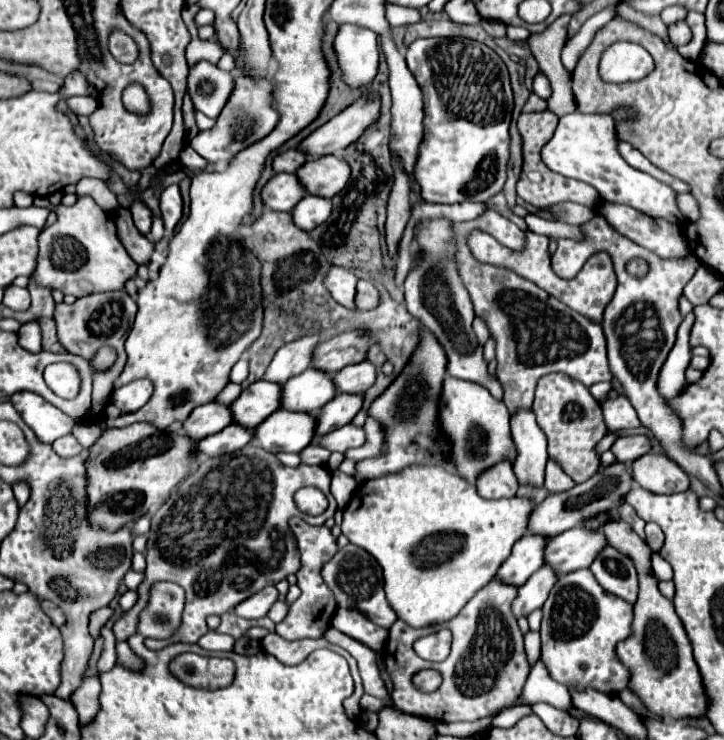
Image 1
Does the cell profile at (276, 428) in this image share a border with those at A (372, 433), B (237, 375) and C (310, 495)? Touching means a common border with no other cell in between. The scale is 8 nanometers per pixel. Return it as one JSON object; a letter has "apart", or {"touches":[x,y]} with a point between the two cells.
{"A":"apart","B":"apart","C":"apart"}

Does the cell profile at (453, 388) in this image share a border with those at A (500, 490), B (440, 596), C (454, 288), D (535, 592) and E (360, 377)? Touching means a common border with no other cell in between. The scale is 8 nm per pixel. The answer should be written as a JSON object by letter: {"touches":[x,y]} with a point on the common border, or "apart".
{"A":{"touches":[492,465]},"B":{"touches":[458,475]},"C":{"touches":[478,382]},"D":"apart","E":"apart"}

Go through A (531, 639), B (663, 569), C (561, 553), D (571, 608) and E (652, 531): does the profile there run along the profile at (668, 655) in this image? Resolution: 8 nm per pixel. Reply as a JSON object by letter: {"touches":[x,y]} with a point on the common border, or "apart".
{"A":"apart","B":{"touches":[651,566]},"C":{"touches":[605,536]},"D":{"touches":[620,641]},"E":{"touches":[648,545]}}

